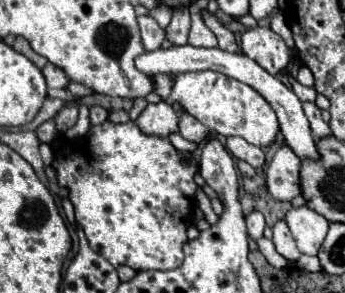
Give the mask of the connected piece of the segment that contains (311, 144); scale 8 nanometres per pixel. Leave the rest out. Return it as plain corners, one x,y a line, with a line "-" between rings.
173,45
169,49
155,49
155,51
145,51
143,55
135,57
135,67
139,71
143,71
145,75
153,77
157,73
185,73
185,71
205,71
205,69
213,69
219,71
223,75
229,75
241,83
247,83
249,87
253,87
259,95
263,95
267,99
267,103
273,107
273,111
277,113
279,119
279,129
285,137
285,143
289,143
289,147
293,147
293,151
301,157
301,159
317,159
317,147
315,147
315,139
311,135
311,127
307,123
307,117
303,113
303,105
299,101
299,97
285,87
277,77
269,75
263,67
259,67
253,59
249,59
247,55
239,53
227,53
221,49
203,49
203,47
193,47
193,45

